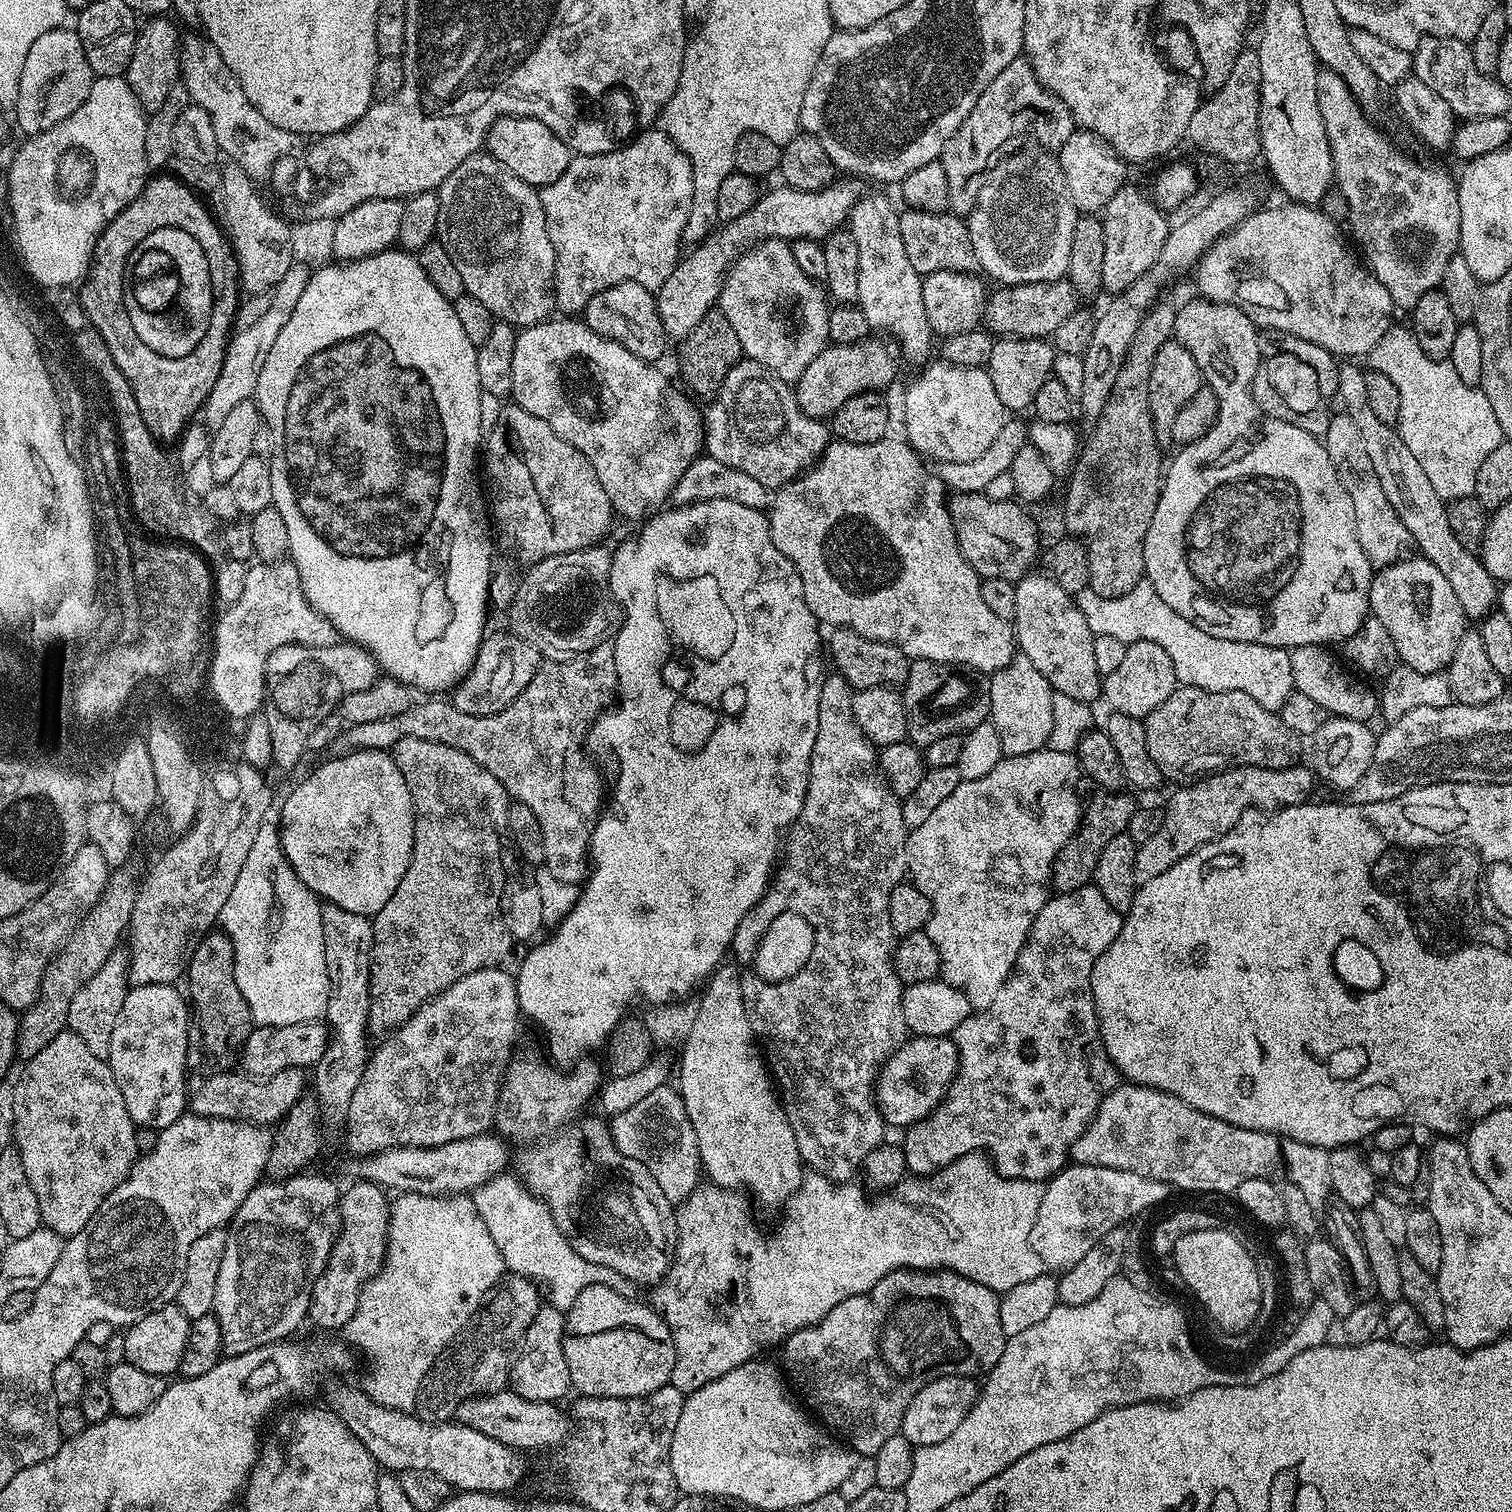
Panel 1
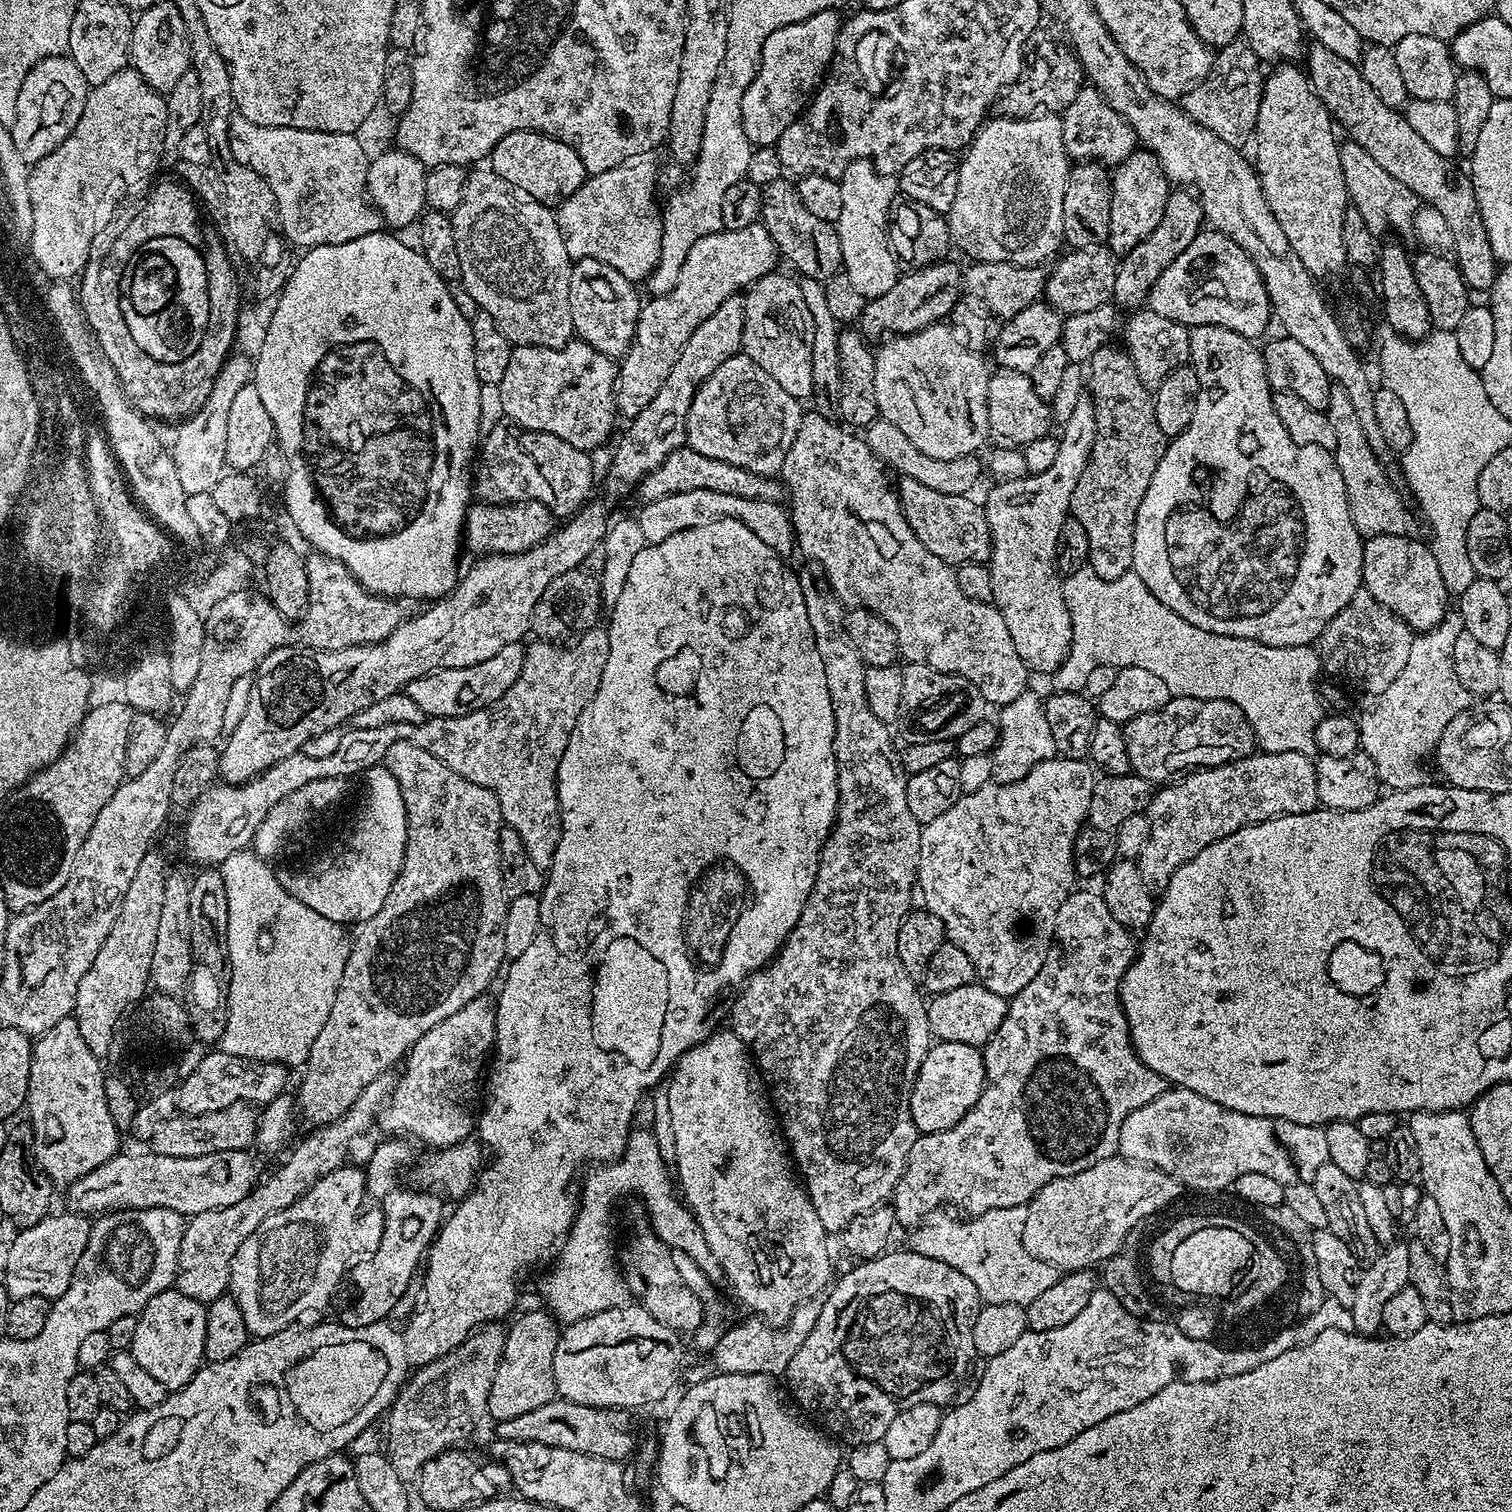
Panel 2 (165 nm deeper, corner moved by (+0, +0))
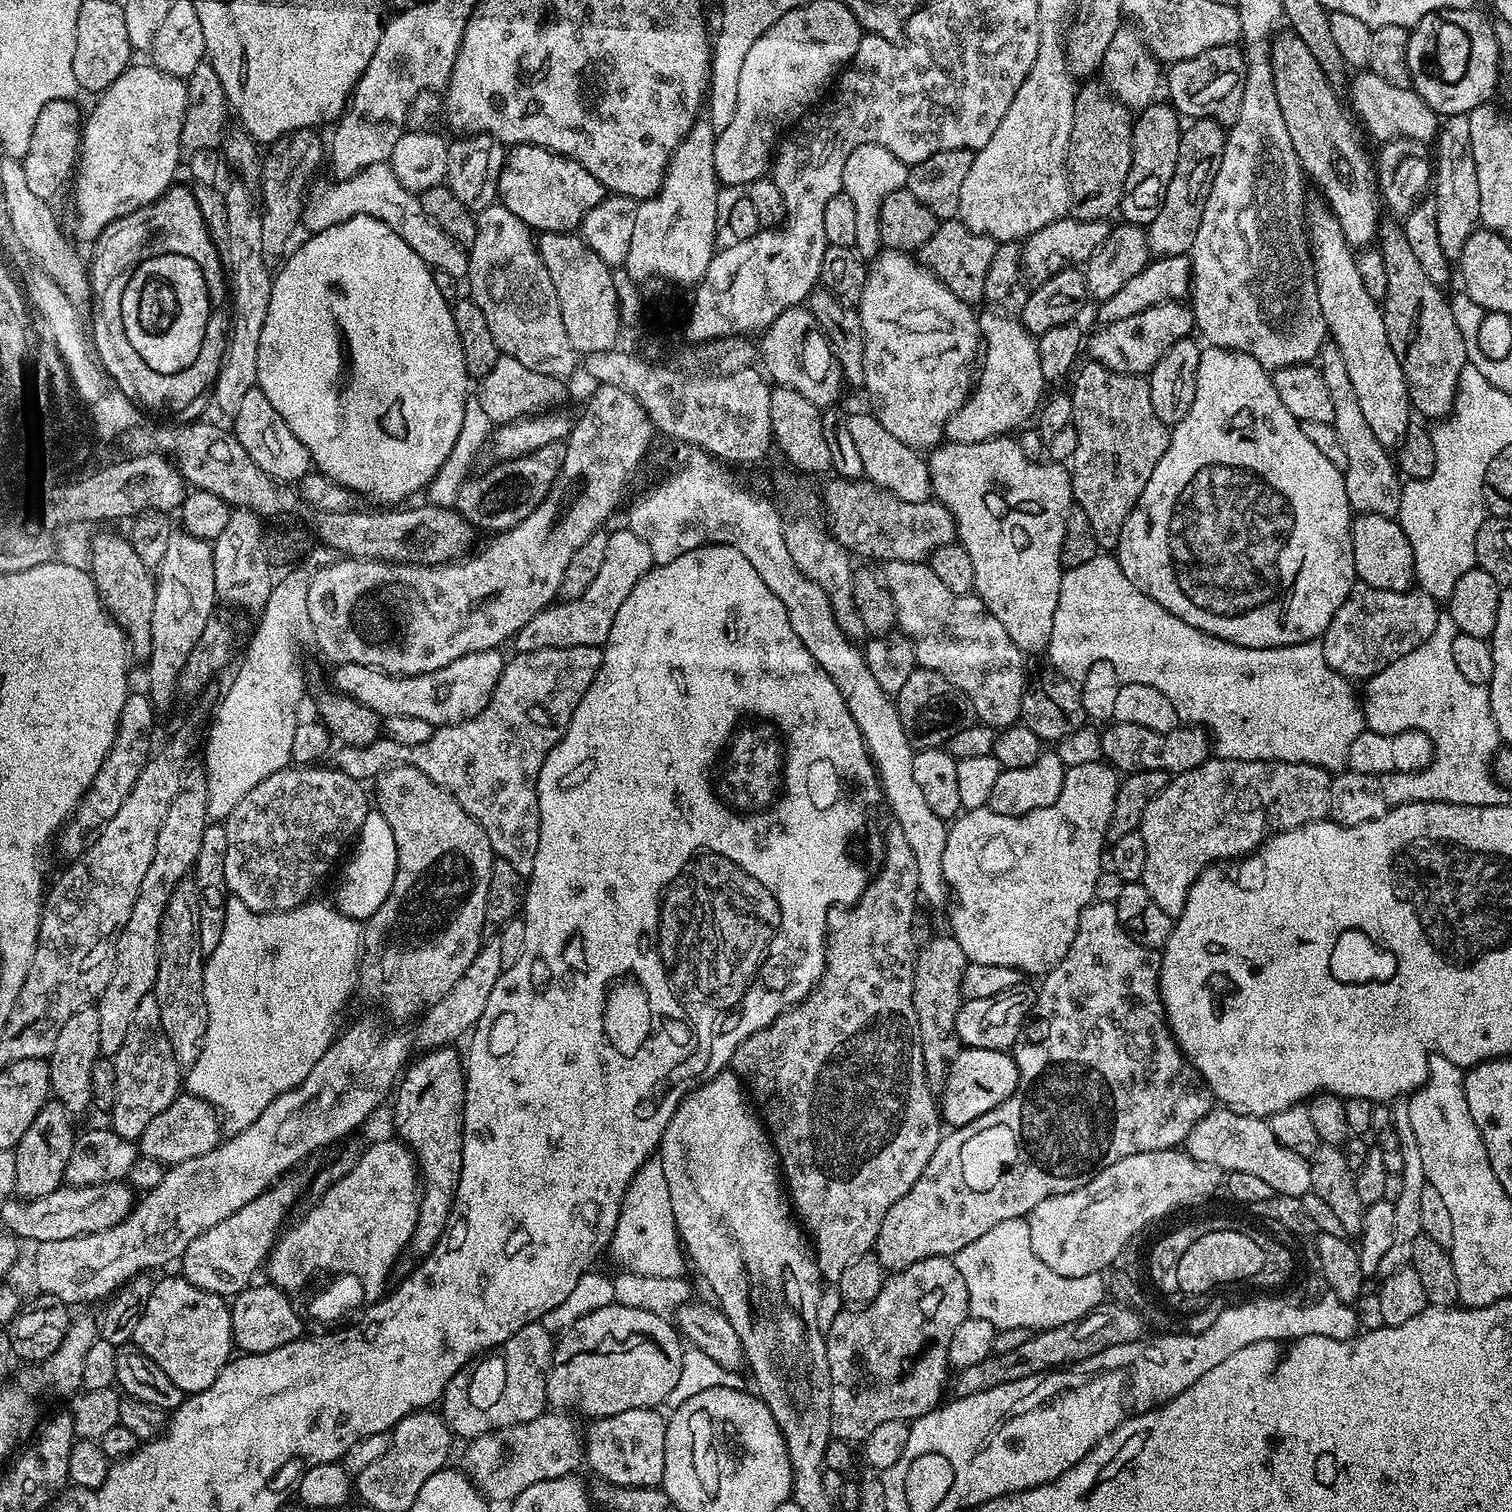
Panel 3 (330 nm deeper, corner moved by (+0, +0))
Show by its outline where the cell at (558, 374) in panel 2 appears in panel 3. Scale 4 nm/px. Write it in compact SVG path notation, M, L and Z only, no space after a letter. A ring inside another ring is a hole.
M501 355L500 360L494 362L494 370L490 370L490 374L486 374L478 381L478 398L482 402L482 410L486 410L486 418L490 418L493 425L499 426L563 405L560 403L568 396L564 384L563 379L543 376L522 366L522 362Z

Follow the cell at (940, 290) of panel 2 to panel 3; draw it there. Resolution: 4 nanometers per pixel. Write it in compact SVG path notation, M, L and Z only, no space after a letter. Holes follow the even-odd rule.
M959 218L937 223L934 234L918 249L918 259L927 271L945 286L962 302L976 306L984 300L986 290L986 270L990 270L990 258L994 258L997 241L986 234L970 230Z

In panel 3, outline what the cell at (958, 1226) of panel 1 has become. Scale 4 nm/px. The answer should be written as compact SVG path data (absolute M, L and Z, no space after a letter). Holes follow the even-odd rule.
M1024 1218L998 1222L994 1230L986 1230L986 1234L970 1242L970 1246L962 1246L954 1259L958 1274L966 1281L969 1313L990 1322L998 1330L1041 1330L1074 1323L1106 1300L1106 1280L1101 1273L1082 1274L1082 1278L1054 1274L1054 1270L1034 1254L1034 1246L1030 1246L1030 1226Z

